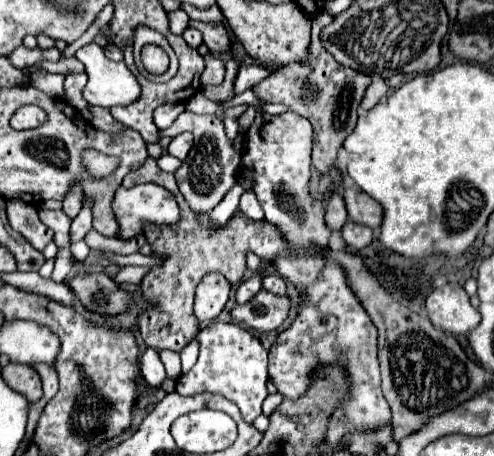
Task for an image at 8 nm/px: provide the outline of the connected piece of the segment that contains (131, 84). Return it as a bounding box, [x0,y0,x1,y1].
[75,42,141,108]

